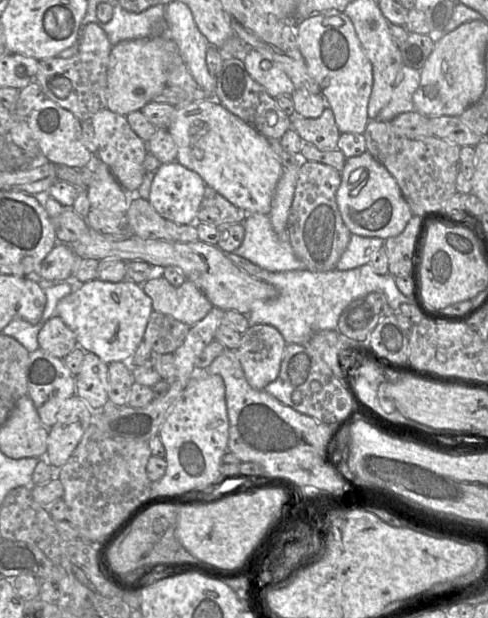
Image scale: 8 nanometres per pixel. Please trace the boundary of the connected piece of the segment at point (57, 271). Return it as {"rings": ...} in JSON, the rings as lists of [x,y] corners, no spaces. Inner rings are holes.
{"rings":[[[57,243],[42,260],[36,274],[47,281],[59,281],[72,276],[73,267],[78,259],[69,244]]]}

